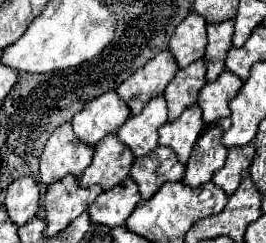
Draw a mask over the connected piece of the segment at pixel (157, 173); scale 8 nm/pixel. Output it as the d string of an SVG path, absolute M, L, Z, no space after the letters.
M157 146L151 154L135 158L131 178L137 182L143 200L149 200L165 182L179 182L185 176L185 164L181 164L171 148Z

